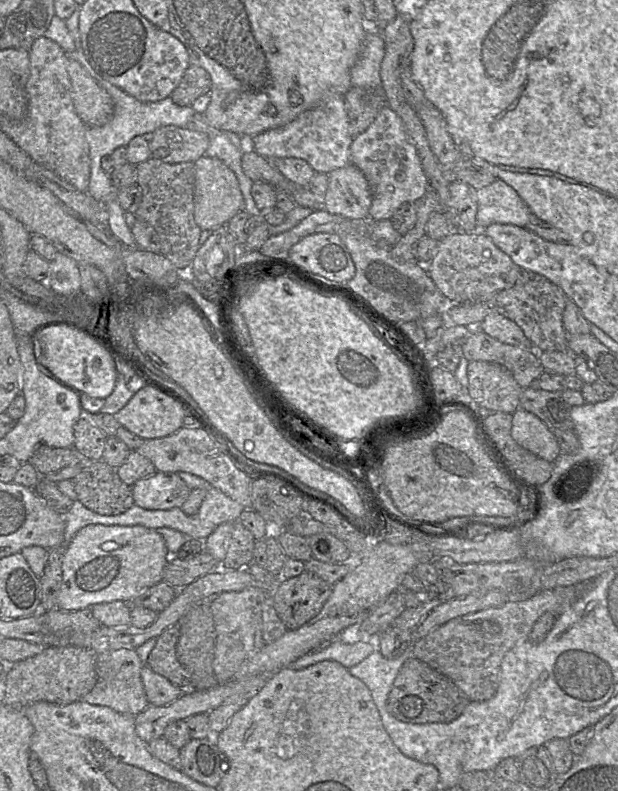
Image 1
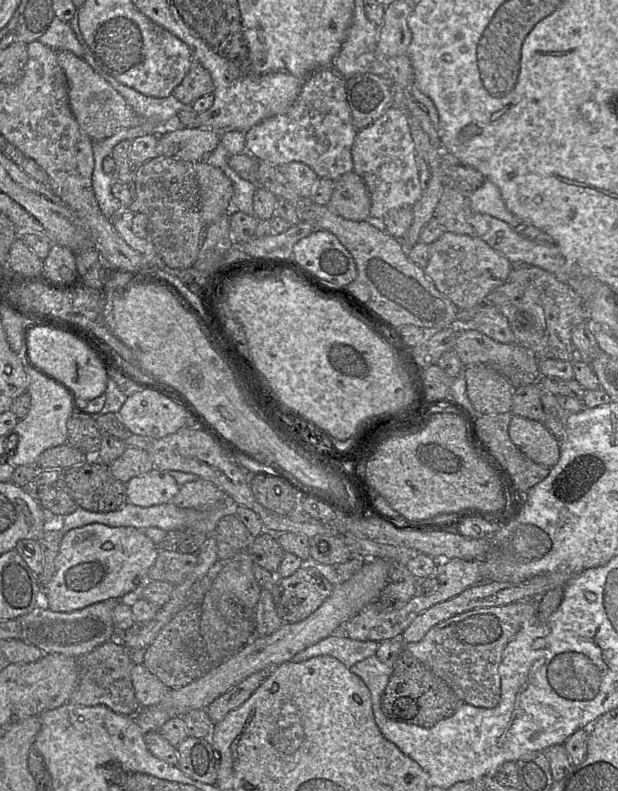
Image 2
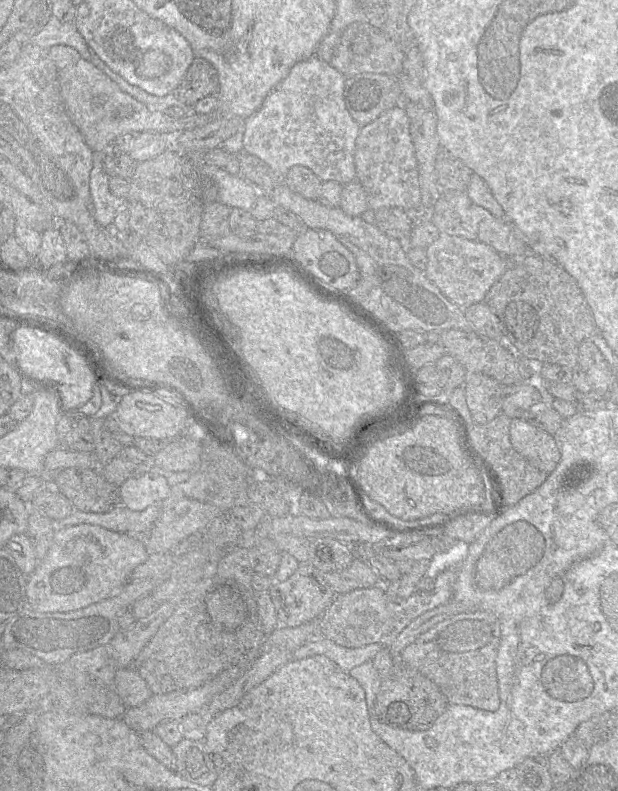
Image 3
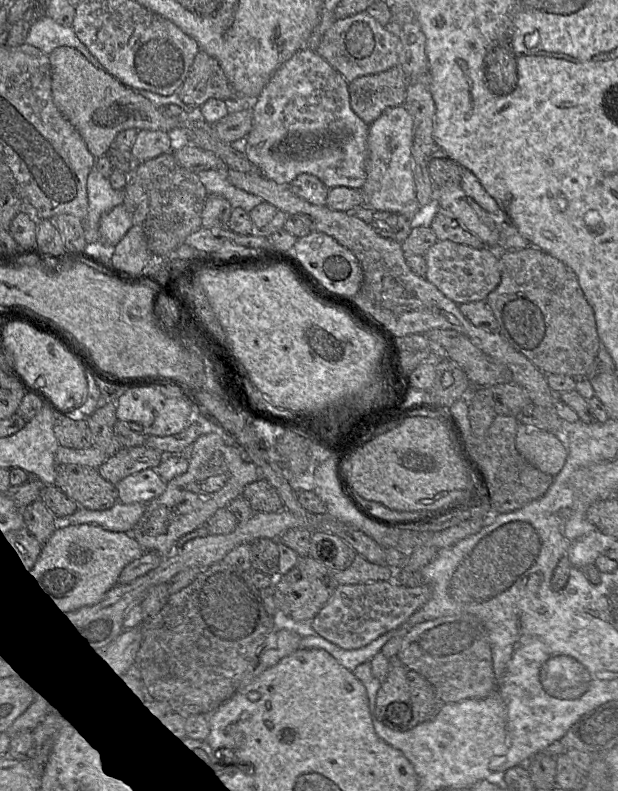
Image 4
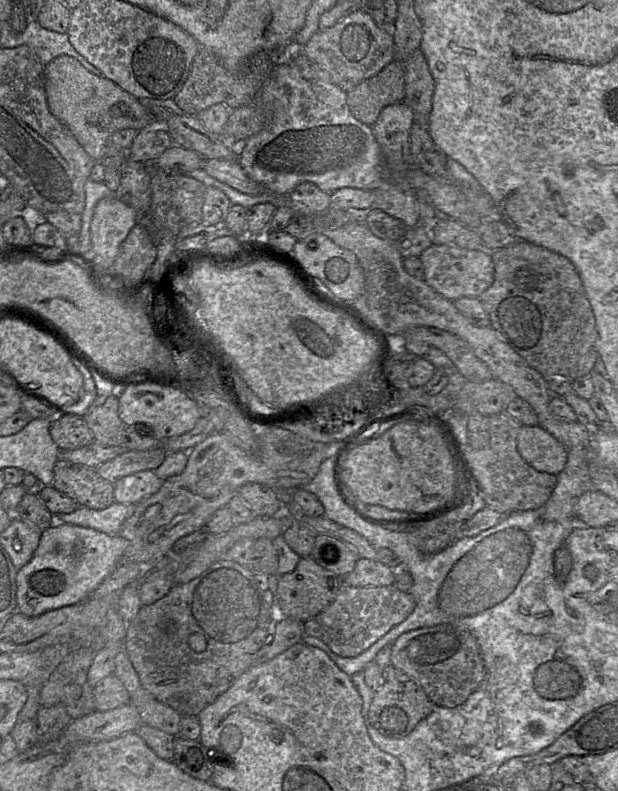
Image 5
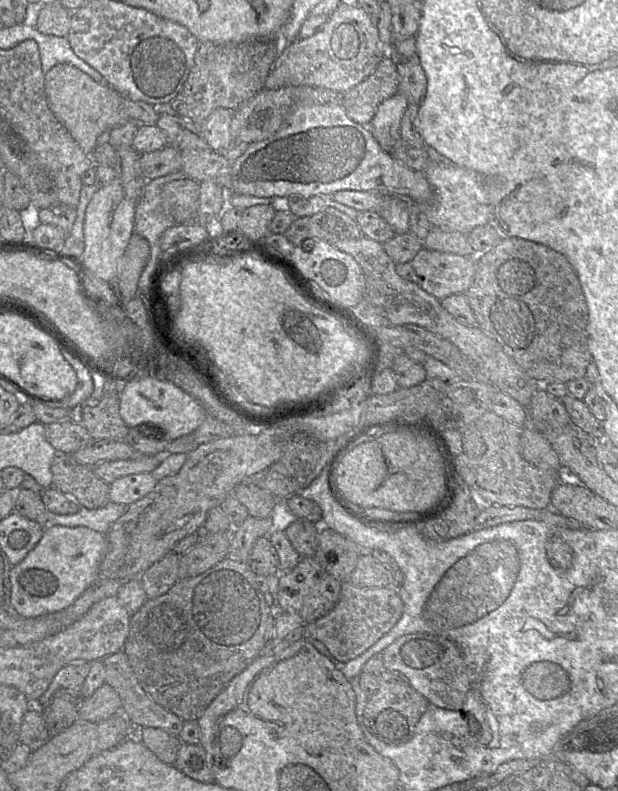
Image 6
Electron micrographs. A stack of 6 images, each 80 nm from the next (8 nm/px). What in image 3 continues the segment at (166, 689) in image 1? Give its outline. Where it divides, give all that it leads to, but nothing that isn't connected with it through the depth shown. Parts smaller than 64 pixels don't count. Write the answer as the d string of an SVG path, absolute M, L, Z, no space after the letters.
M131 667L116 671L115 689L127 708L142 705L153 695L145 680Z

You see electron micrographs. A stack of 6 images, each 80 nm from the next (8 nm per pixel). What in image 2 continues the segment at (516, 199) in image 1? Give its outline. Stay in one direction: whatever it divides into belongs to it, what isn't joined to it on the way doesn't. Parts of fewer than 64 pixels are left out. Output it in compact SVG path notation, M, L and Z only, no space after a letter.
M485 179L479 188L469 194L469 197L473 212L503 220L517 230L521 227L522 221L507 209L499 188L493 182Z

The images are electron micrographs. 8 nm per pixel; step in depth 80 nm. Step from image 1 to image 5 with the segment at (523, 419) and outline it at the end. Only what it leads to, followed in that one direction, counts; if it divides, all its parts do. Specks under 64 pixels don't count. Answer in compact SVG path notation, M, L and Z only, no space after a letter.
M520 425L517 450L529 466L556 476L564 468L568 456L566 447L540 426Z

